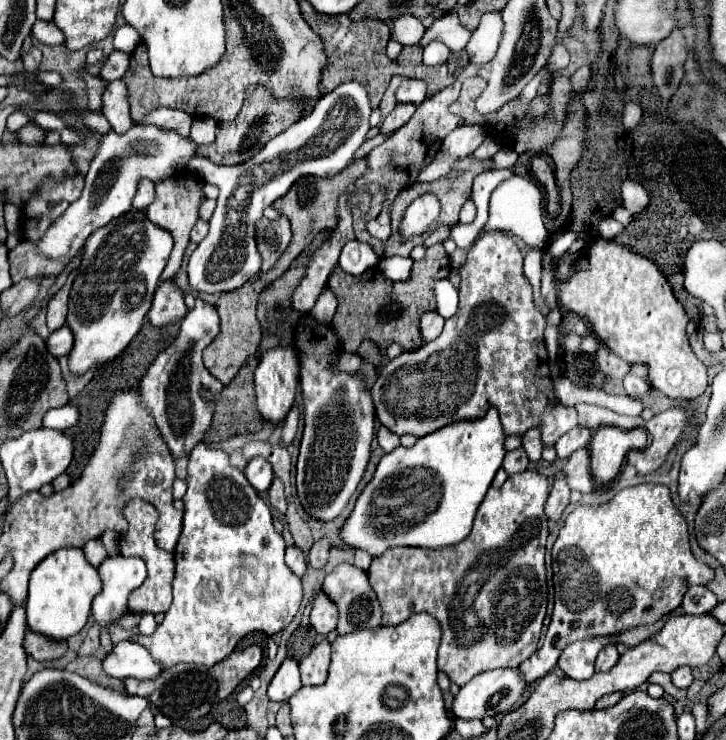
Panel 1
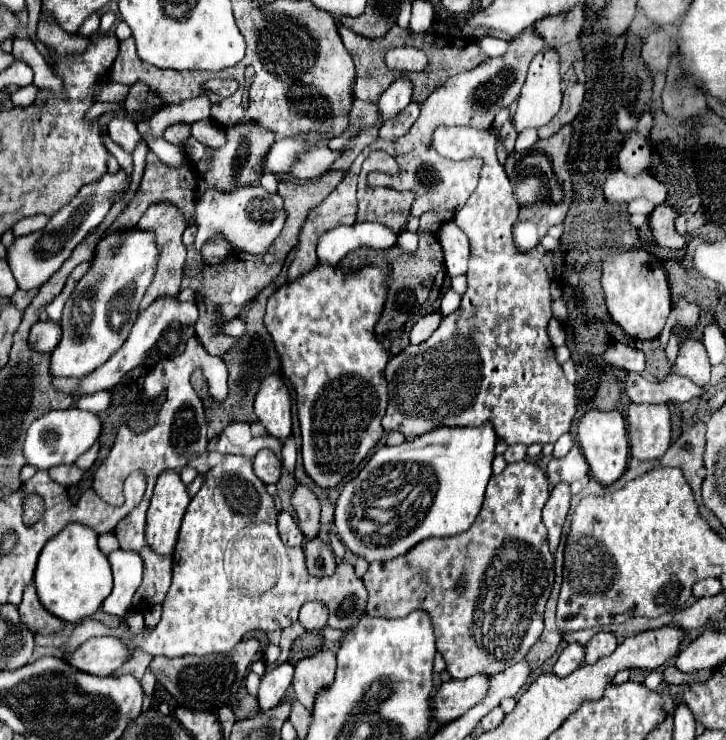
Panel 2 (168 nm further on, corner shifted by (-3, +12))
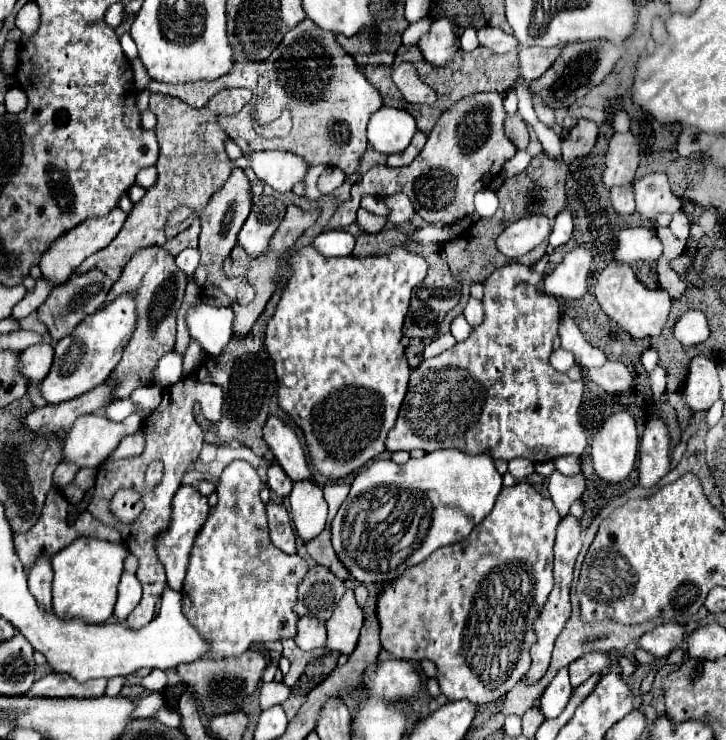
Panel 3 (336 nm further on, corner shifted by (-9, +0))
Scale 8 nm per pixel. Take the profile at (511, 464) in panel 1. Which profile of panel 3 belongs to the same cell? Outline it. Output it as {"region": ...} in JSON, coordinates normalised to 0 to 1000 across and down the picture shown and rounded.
{"region":[[[708,619],[700,624],[700,638],[711,646],[711,649],[722,649],[725,643],[730,643],[736,638],[736,627],[725,619]]]}

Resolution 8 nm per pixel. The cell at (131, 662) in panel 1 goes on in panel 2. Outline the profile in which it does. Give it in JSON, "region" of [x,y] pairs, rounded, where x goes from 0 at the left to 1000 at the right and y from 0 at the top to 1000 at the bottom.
{"region":[[[135,859],[118,865],[99,889],[91,889],[102,903],[132,914],[152,914],[174,897],[176,876],[157,859]]]}

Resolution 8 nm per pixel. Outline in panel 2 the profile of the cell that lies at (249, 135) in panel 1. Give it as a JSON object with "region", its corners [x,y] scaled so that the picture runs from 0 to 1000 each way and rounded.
{"region":[[[336,162],[331,168],[309,170],[309,178],[311,178],[311,195],[292,203],[292,211],[287,216],[289,227],[275,241],[273,257],[298,254],[306,259],[320,259],[320,249],[331,249],[331,251],[342,249],[342,243],[347,243],[344,230],[353,224],[353,216],[358,216],[358,211],[364,211],[364,205],[369,205],[369,195],[375,195],[375,189],[377,189],[377,178],[358,170],[350,162]]]}

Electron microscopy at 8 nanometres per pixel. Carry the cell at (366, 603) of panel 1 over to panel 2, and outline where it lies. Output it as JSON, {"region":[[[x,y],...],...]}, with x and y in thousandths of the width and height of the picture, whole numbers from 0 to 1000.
{"region":[[[311,614],[303,627],[281,641],[281,654],[253,695],[237,751],[237,792],[223,816],[223,838],[212,849],[198,846],[182,857],[174,838],[163,849],[147,849],[117,835],[105,845],[87,880],[102,881],[125,861],[152,858],[174,859],[185,878],[229,889],[317,881],[344,851],[372,854],[405,843],[413,819],[424,811],[446,814],[455,822],[457,849],[485,849],[507,816],[507,797],[490,778],[488,765],[466,759],[457,778],[427,778],[416,741],[399,741],[386,730],[383,695],[377,673],[350,641],[347,624]]]}

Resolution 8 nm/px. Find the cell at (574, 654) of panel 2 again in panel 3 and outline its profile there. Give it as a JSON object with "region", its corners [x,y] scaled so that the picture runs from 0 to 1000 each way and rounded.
{"region":[[[774,903],[763,919],[758,922],[758,927],[752,930],[752,935],[744,943],[744,962],[749,965],[752,973],[758,970],[769,970],[771,962],[777,959],[777,954],[782,951],[782,943],[788,938],[785,930],[785,916],[782,916],[782,905]]]}

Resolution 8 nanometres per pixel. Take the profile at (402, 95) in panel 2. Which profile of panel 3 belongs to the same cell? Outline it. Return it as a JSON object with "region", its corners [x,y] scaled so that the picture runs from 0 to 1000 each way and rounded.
{"region":[[[526,143],[507,165],[507,197],[532,211],[556,205],[570,181],[573,165],[554,146]]]}

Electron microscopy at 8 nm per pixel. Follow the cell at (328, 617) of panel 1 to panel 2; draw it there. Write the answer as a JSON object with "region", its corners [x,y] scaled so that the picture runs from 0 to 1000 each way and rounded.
{"region":[[[421,814],[413,822],[410,838],[421,851],[441,851],[452,841],[452,822],[449,816],[441,816],[441,814]]]}

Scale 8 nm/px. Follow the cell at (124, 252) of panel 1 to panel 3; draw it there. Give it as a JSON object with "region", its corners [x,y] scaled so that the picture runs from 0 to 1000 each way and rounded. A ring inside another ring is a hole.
{"region":[[[165,400],[146,416],[135,419],[129,427],[118,427],[107,443],[77,462],[74,468],[74,489],[66,503],[66,508],[55,516],[55,532],[66,546],[83,546],[99,538],[107,538],[127,524],[138,522],[152,503],[160,497],[163,486],[168,484],[168,473],[174,470],[179,454],[185,451],[187,443],[187,422],[185,422],[185,400]],[[99,468],[110,470],[110,484],[102,492],[102,497],[94,500],[91,495],[91,481]]]}

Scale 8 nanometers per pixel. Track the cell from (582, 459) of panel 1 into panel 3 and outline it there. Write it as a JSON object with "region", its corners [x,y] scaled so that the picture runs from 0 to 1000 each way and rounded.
{"region":[[[763,635],[758,643],[755,643],[755,662],[758,662],[758,670],[771,692],[771,697],[780,697],[785,684],[799,676],[802,665],[804,665],[804,657],[807,657],[807,649],[802,641],[793,641],[793,643],[777,643],[771,641],[769,635]]]}

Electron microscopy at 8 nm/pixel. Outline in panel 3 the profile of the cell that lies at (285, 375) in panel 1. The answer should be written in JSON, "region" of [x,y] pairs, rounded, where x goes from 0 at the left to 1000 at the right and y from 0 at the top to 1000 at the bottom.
{"region":[[[372,562],[364,576],[364,595],[372,603],[377,619],[391,632],[391,638],[405,651],[430,649],[433,638],[427,635],[419,608],[399,576],[394,576],[386,565]]]}

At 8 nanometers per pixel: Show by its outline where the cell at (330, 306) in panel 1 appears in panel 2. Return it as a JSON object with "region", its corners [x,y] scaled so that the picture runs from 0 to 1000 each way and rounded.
{"region":[[[501,300],[501,303],[485,303],[485,305],[468,305],[457,314],[449,314],[438,324],[438,349],[441,354],[452,357],[455,362],[463,362],[466,354],[493,335],[518,335],[529,338],[545,330],[545,319],[540,311],[521,300]]]}

